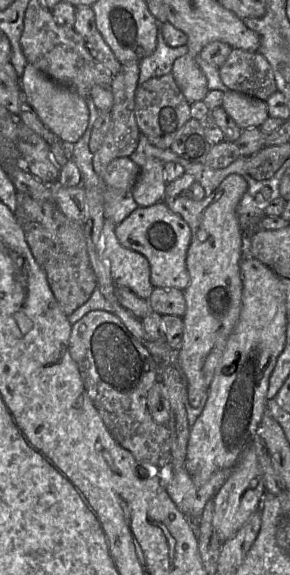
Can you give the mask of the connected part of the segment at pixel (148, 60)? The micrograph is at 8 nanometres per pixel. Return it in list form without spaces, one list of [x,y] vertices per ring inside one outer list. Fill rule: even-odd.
[[[159,25],[155,50],[151,55],[139,61],[138,85],[152,77],[171,74],[174,61],[187,53],[188,47],[186,44],[180,47],[167,45],[161,32],[161,25]]]

